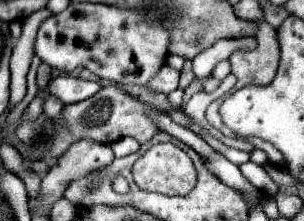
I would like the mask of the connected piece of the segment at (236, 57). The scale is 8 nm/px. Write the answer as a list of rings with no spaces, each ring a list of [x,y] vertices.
[[[256,22],[256,50],[236,50],[230,56],[232,74],[236,74],[238,82],[234,90],[244,86],[266,86],[270,80],[274,80],[274,74],[278,70],[278,40],[276,30],[266,22]]]

